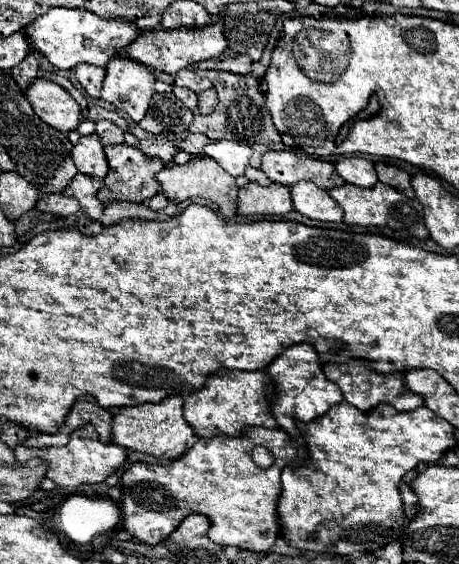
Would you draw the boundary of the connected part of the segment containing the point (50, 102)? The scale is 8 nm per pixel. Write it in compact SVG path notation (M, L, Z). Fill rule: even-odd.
M35 79L25 97L33 105L33 111L53 129L69 133L77 129L81 119L81 109L75 99L57 83L47 79Z

